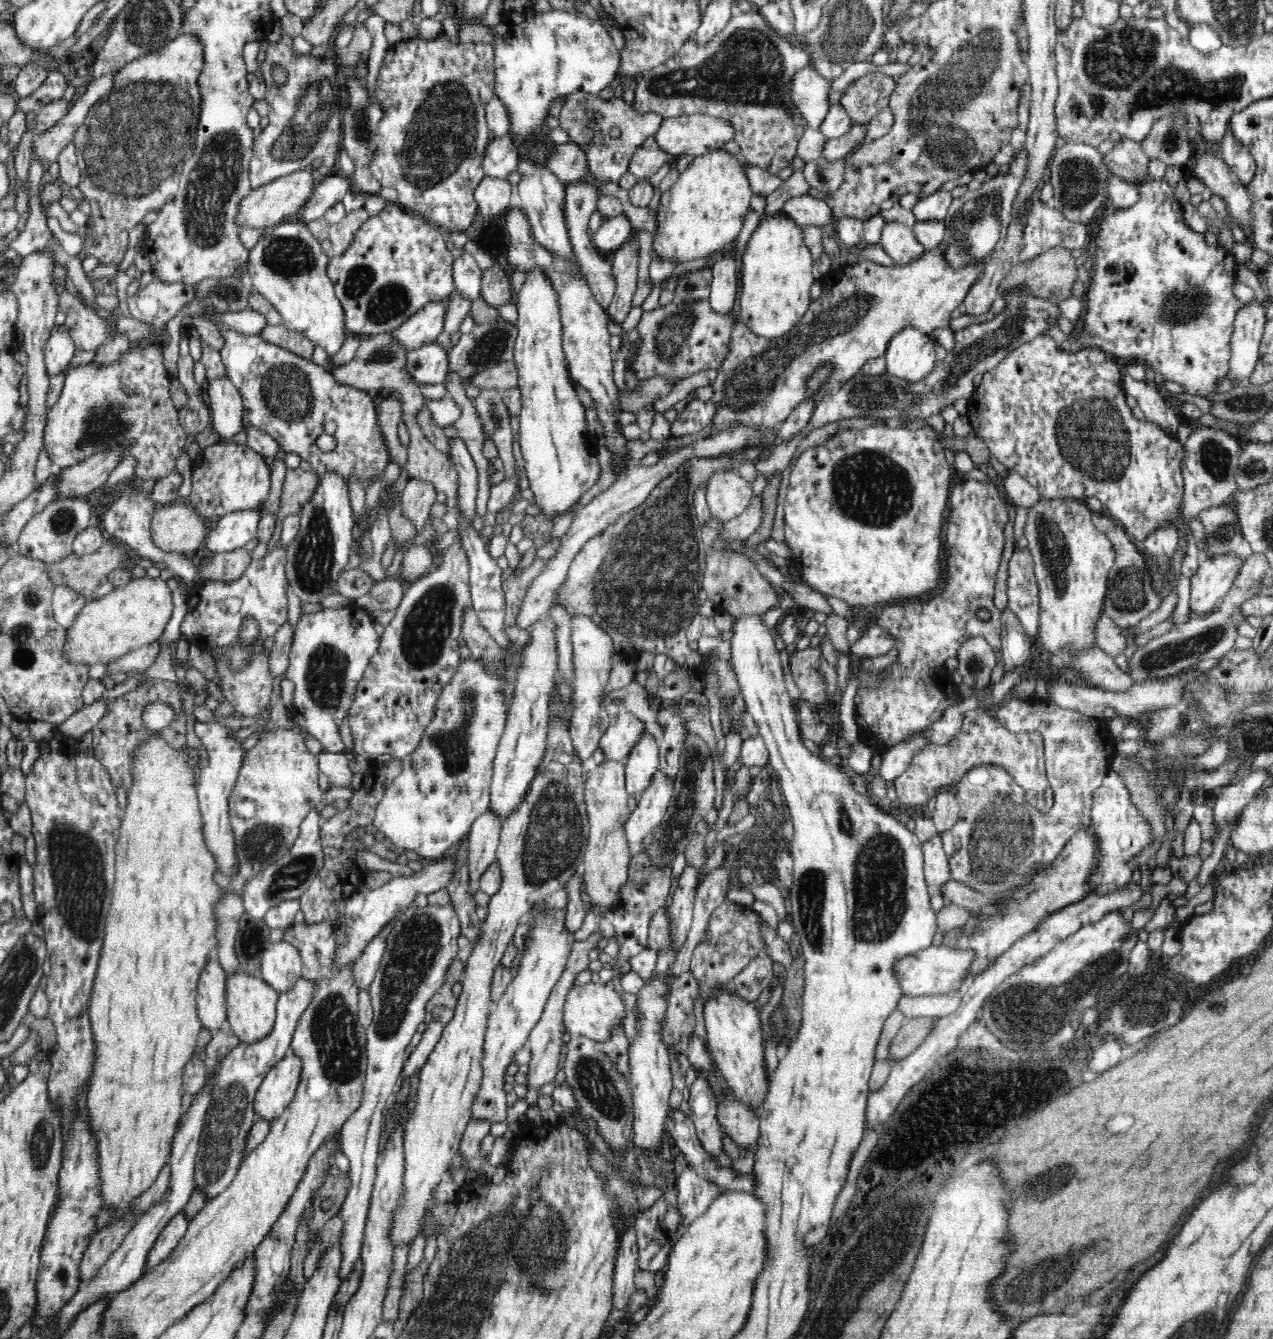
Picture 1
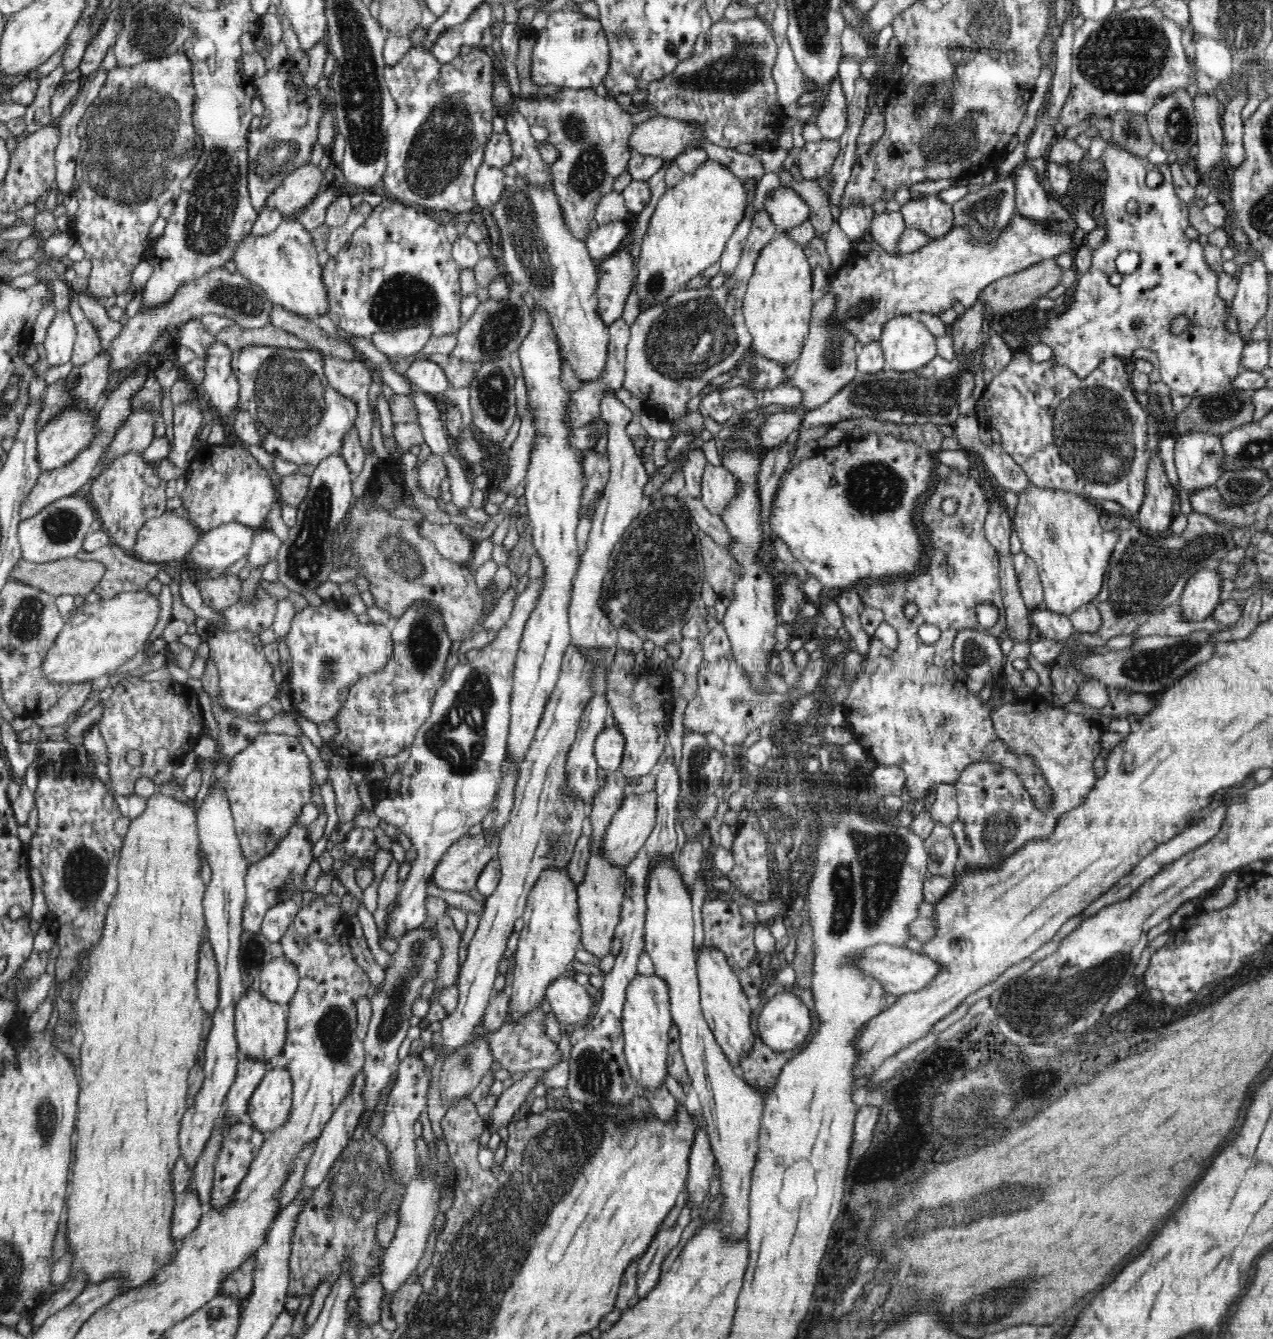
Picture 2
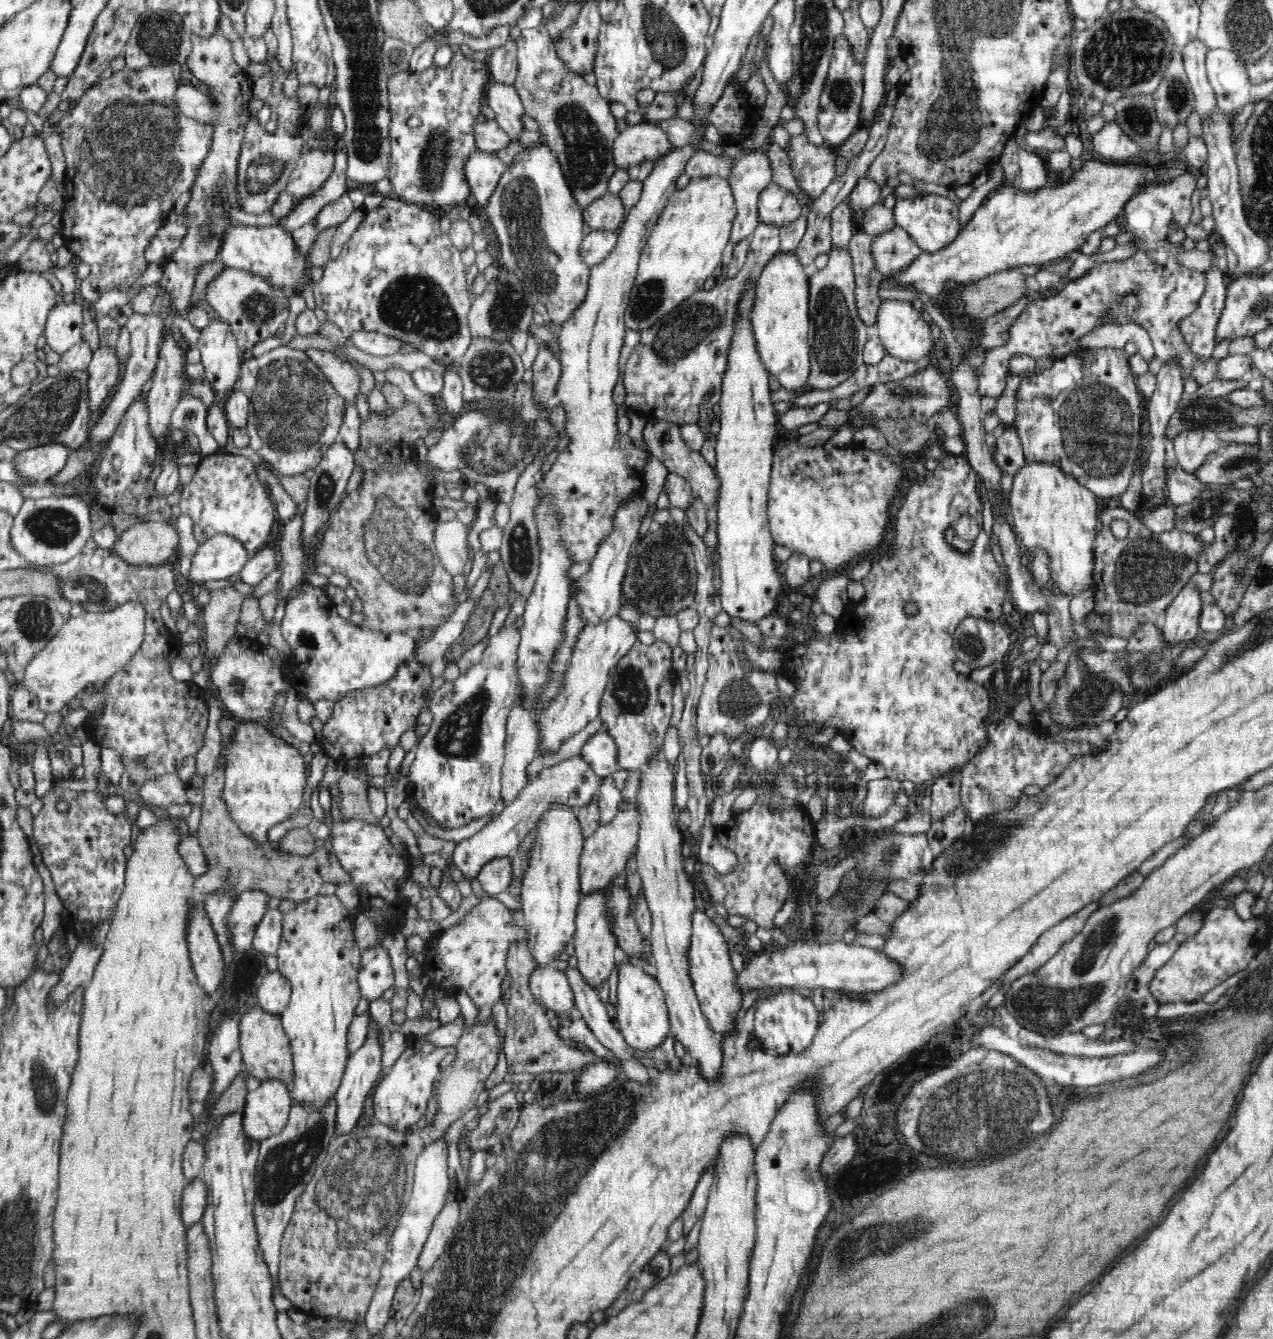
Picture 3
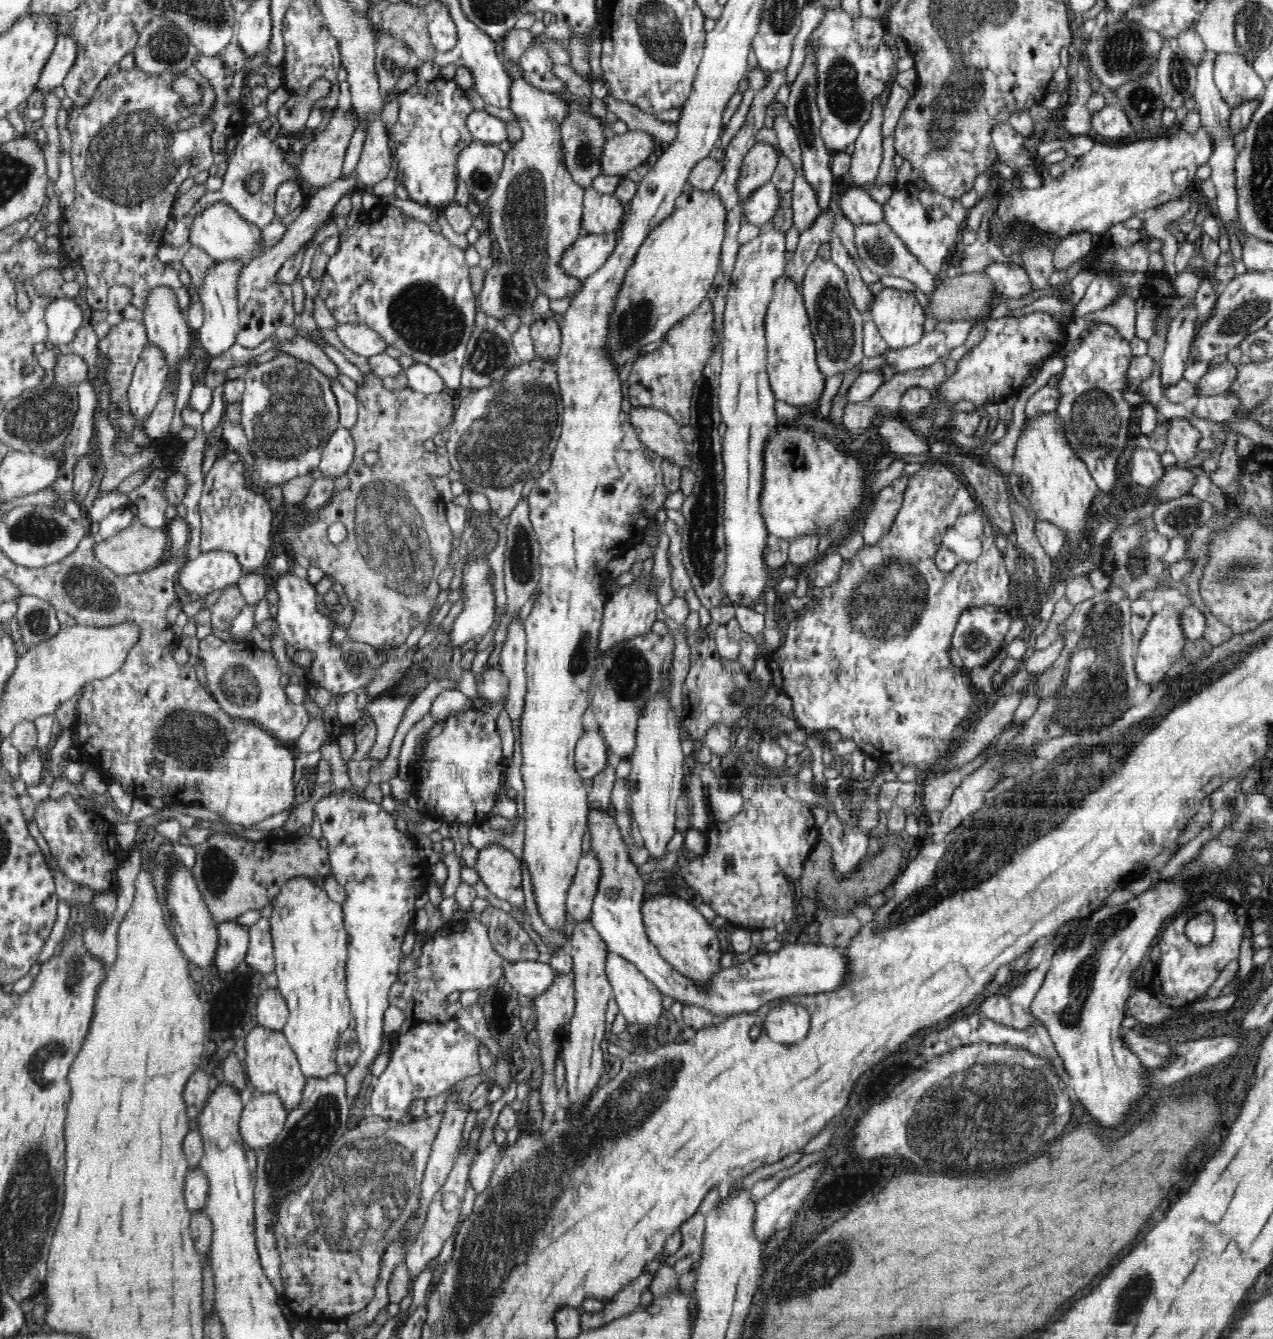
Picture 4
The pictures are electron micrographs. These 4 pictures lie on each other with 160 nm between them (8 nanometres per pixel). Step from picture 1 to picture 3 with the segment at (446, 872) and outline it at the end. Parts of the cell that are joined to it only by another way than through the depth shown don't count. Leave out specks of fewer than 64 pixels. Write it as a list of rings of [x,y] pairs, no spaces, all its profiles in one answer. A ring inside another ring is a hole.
[[[581,754],[557,765],[541,768],[536,778],[530,779],[520,790],[518,796],[499,815],[486,823],[479,832],[456,843],[451,862],[462,872],[466,880],[471,881],[472,878],[478,876],[478,872],[490,860],[512,855],[520,841],[550,806],[562,806],[563,804],[565,808],[578,810],[579,807],[590,804],[590,800],[594,798],[596,792],[599,792],[601,779],[590,769],[590,765],[584,761]]]

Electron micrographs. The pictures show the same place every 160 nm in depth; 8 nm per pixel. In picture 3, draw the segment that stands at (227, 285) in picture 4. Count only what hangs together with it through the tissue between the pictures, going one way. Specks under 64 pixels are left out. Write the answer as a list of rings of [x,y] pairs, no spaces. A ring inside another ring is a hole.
[[[211,318],[210,324],[200,330],[196,346],[201,352],[201,363],[207,382],[218,394],[235,389],[240,376],[242,352],[237,338],[226,320]]]

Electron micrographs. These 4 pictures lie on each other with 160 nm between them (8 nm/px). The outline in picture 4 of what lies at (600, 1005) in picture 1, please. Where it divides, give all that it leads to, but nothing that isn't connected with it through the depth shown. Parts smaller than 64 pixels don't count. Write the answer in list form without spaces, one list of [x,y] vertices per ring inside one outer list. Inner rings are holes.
[[[538,961],[504,964],[504,978],[520,994],[536,998],[548,991],[557,978],[557,973]]]

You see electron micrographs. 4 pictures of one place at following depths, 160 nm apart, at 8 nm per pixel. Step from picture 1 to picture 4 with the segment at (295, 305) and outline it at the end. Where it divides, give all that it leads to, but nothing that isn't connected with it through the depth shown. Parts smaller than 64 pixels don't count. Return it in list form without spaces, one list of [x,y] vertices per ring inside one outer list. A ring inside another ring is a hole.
[[[214,202],[194,216],[190,222],[189,241],[205,250],[214,261],[242,261],[250,263],[259,258],[266,248],[260,243],[261,228],[244,220],[228,203]]]

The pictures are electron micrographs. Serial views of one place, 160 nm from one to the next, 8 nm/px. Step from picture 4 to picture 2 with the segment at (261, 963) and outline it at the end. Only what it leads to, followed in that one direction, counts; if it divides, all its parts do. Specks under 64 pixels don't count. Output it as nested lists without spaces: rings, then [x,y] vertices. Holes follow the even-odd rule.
[[[288,899],[276,904],[276,906],[272,906],[263,918],[260,930],[261,934],[270,943],[280,943],[286,929],[292,924],[299,909],[300,905],[294,899]]]

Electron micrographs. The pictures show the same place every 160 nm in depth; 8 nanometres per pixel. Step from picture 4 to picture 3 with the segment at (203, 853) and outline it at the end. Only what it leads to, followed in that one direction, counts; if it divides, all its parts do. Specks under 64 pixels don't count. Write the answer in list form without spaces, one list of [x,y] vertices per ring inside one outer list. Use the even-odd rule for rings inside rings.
[[[224,753],[216,760],[213,772],[205,776],[203,788],[203,805],[201,806],[201,821],[197,832],[200,847],[207,858],[207,872],[194,877],[193,898],[203,900],[203,896],[217,893],[224,889],[234,895],[236,902],[241,892],[248,889],[262,891],[270,898],[290,898],[293,901],[306,901],[318,897],[320,887],[324,882],[338,882],[342,874],[342,882],[352,884],[352,877],[344,870],[339,860],[326,850],[318,848],[310,856],[298,856],[279,852],[276,844],[264,842],[260,844],[248,838],[239,826],[232,820],[226,803],[222,799],[224,790]]]

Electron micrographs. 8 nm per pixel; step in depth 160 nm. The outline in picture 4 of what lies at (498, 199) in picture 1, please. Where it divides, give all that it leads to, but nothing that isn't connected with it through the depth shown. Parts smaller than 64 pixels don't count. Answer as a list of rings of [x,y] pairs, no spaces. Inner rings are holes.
[[[479,140],[470,142],[457,158],[459,177],[466,184],[468,192],[478,203],[492,194],[505,159],[504,152],[496,144]]]

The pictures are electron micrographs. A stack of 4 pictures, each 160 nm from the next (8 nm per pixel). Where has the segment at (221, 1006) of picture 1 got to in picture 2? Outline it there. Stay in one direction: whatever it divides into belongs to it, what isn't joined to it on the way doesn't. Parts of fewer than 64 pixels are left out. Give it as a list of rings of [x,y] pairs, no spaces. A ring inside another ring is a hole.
[[[203,940],[197,971],[197,994],[205,1013],[214,1015],[219,1002],[219,973],[209,940]]]

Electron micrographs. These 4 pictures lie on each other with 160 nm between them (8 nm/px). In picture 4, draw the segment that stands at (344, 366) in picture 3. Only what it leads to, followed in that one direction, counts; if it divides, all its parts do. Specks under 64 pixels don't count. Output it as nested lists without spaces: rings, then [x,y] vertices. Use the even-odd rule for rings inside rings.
[[[298,336],[292,340],[281,340],[274,348],[278,348],[280,353],[292,355],[301,361],[313,364],[320,372],[323,372],[329,379],[337,380],[338,365],[323,351],[320,345]]]

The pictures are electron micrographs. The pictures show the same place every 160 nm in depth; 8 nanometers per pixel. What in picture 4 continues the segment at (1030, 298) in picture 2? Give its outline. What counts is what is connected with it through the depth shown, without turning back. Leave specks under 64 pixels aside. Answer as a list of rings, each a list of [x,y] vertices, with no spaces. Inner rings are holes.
[[[959,273],[951,278],[942,275],[940,276],[940,284],[934,288],[932,296],[928,298],[927,314],[944,323],[980,318],[980,316],[986,316],[988,312],[992,311],[992,298],[994,298],[992,294],[994,294],[994,281],[986,273]]]

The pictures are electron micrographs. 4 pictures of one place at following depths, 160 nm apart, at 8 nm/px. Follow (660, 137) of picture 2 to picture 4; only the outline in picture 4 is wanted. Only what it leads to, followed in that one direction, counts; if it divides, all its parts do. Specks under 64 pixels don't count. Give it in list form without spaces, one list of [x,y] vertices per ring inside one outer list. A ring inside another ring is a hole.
[[[634,130],[606,140],[600,158],[602,174],[625,178],[629,170],[650,158],[658,143],[654,136]]]

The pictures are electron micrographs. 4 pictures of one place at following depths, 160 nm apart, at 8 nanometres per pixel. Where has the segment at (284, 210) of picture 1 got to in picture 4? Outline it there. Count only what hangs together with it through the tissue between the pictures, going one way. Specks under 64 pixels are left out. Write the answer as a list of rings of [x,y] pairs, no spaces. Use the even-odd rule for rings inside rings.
[[[352,111],[342,117],[332,117],[323,132],[318,133],[307,146],[297,149],[300,152],[298,166],[296,166],[298,183],[306,184],[315,192],[326,184],[341,178],[346,149],[357,128],[358,121],[356,121],[356,115]]]

